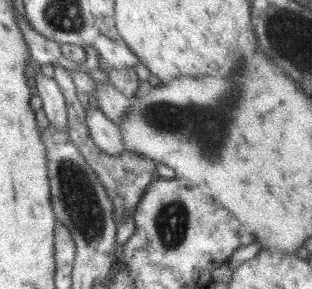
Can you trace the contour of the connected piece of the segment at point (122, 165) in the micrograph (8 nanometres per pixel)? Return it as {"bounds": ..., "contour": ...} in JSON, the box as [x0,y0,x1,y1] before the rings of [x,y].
{"bounds":[53,65,156,224],"contour":[[[53,65],[53,80],[61,89],[62,96],[65,99],[67,108],[67,125],[68,140],[75,146],[75,149],[81,153],[84,162],[91,168],[95,177],[99,180],[113,204],[113,220],[119,224],[127,214],[133,214],[135,206],[147,185],[153,180],[153,172],[155,172],[156,164],[144,157],[139,157],[135,152],[123,151],[120,156],[110,156],[109,154],[99,150],[88,136],[88,129],[84,122],[84,109],[76,98],[76,88],[71,80],[70,71],[59,65]]]}

